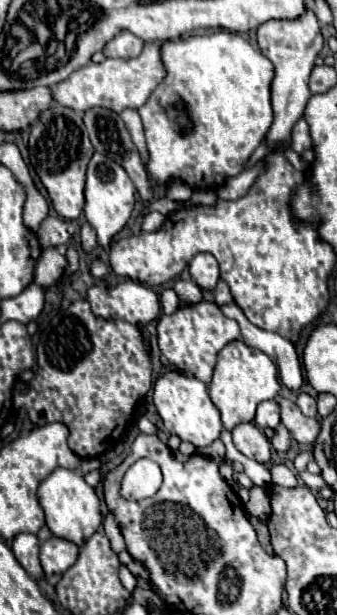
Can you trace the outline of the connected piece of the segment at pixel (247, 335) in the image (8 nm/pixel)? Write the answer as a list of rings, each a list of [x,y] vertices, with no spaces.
[[[235,303],[221,307],[221,311],[223,311],[227,317],[233,317],[233,319],[239,323],[243,341],[245,341],[249,347],[261,349],[263,353],[275,357],[277,367],[279,367],[281,383],[283,383],[287,389],[299,389],[299,387],[301,387],[301,381],[303,381],[303,377],[301,377],[301,367],[299,367],[297,351],[295,351],[295,347],[293,347],[291,341],[287,341],[285,337],[281,337],[281,335],[277,335],[277,333],[265,331],[265,329],[253,325],[253,323],[245,317],[245,313],[243,313]]]

